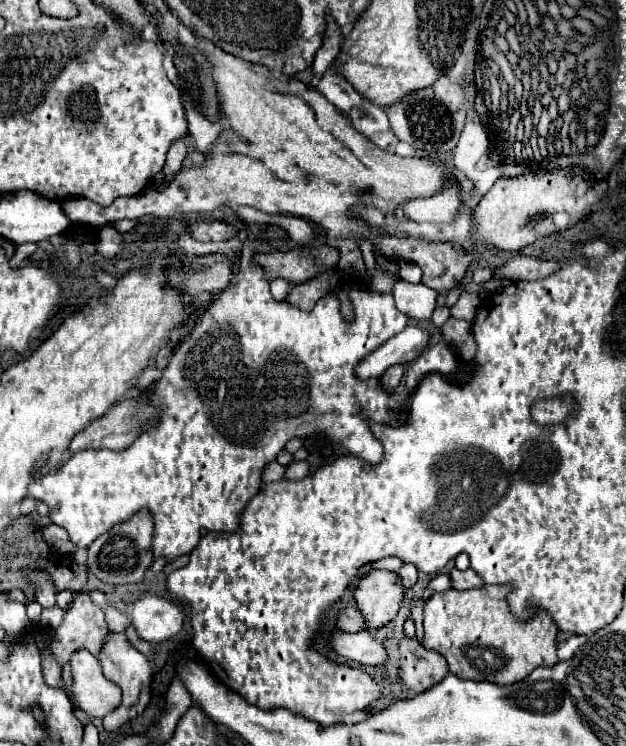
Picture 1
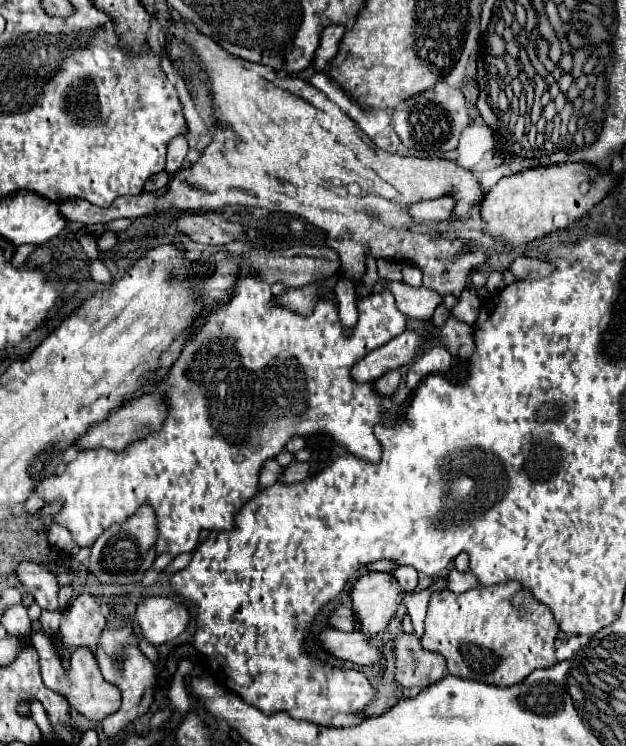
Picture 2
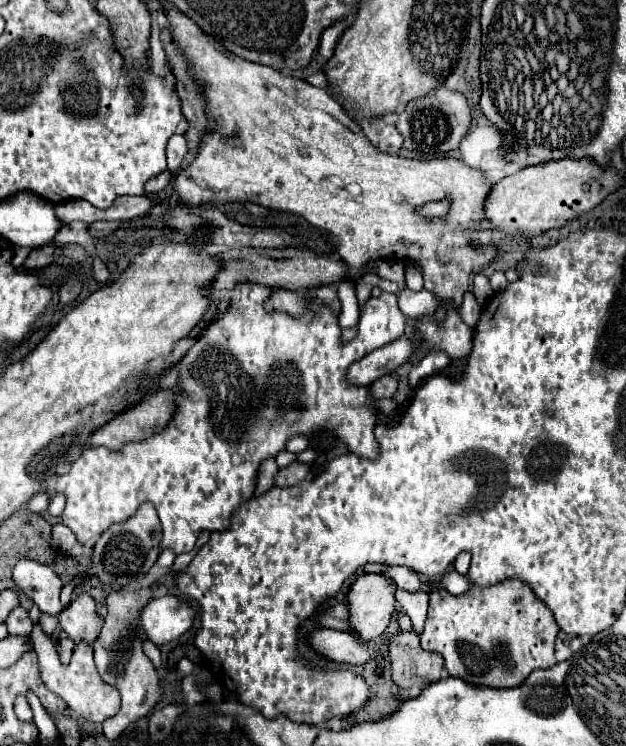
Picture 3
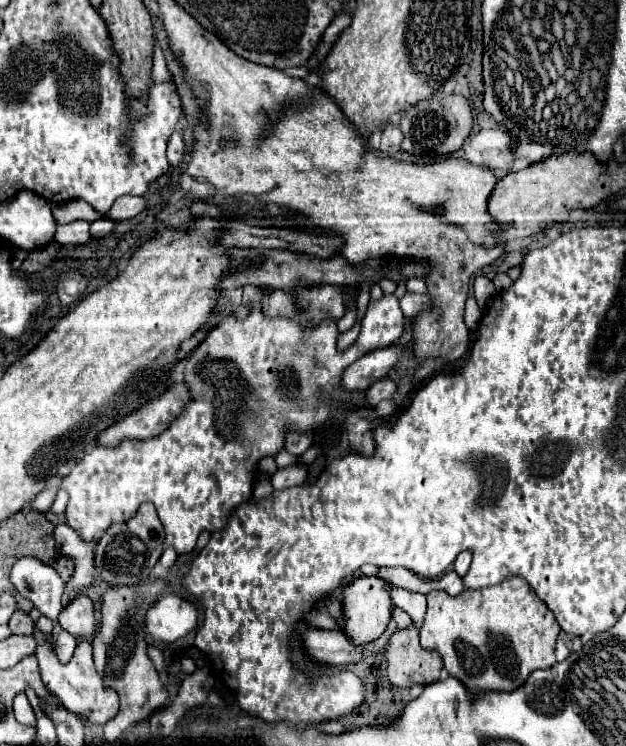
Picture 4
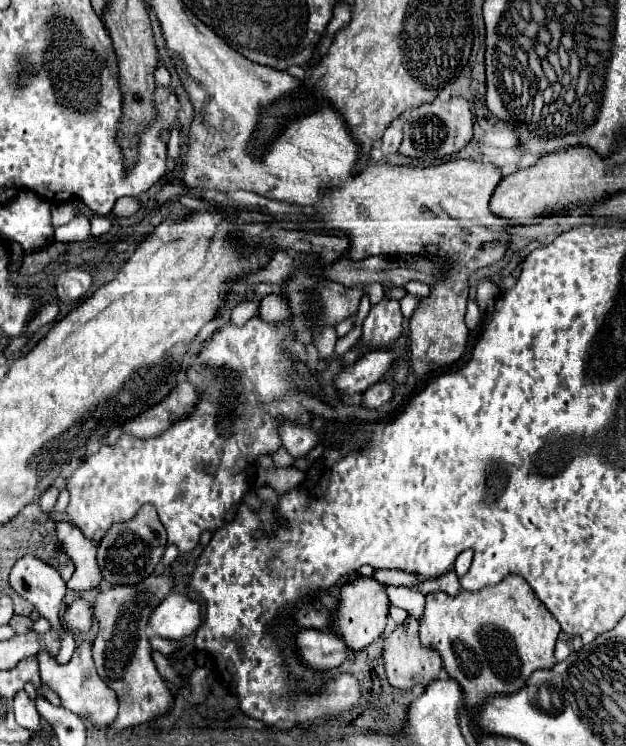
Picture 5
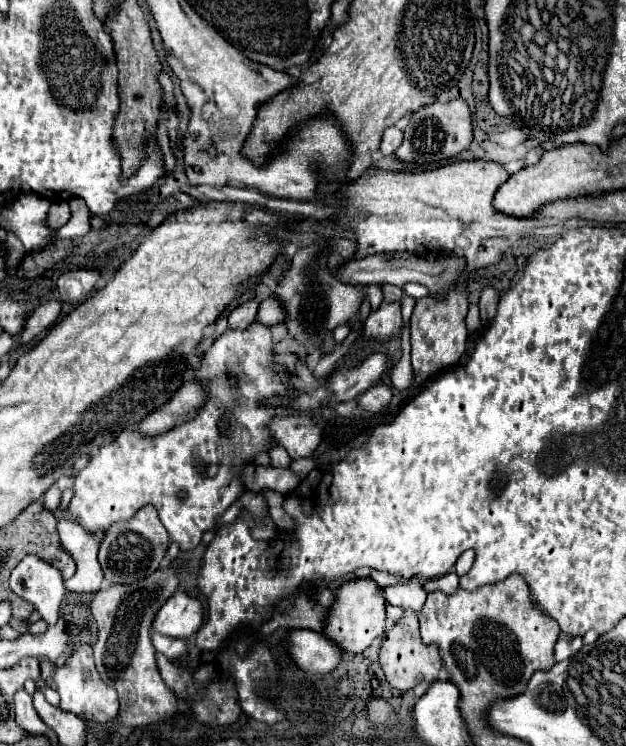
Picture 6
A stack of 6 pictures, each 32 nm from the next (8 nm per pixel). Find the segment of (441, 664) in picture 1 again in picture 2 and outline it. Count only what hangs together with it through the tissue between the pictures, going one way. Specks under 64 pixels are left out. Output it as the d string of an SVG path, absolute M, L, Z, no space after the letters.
M402 634L396 638L396 680L404 688L428 688L446 674L446 660L422 648L414 634Z

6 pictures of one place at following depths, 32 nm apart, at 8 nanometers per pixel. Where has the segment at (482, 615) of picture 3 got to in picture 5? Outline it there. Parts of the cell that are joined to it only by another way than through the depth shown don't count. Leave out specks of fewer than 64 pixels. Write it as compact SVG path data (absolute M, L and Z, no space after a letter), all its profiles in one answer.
M508 576L500 584L486 586L476 592L462 590L458 596L430 592L426 596L426 612L420 620L420 642L426 648L436 648L440 652L446 672L462 686L468 708L478 706L482 700L494 694L512 694L524 688L528 676L534 670L552 668L556 664L554 644L558 634L560 624L546 610L546 606L542 606L522 576Z

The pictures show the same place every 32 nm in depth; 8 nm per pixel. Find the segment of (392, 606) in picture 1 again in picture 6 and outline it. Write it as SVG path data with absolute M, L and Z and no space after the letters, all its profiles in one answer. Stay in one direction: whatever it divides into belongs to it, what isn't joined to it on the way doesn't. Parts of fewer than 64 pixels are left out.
M358 578L344 582L340 586L334 608L330 610L330 616L326 616L324 634L328 638L334 638L344 648L344 652L360 654L372 644L372 640L382 636L384 620L386 620L386 598L382 586L378 586L372 578Z

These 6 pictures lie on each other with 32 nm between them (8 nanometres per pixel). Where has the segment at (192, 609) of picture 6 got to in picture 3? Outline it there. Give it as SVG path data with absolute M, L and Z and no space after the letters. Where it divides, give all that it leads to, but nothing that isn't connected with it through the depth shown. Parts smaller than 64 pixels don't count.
M176 596L152 598L140 610L140 624L148 640L154 642L156 646L182 636L192 626L192 620L194 620L192 608L186 602L178 600Z

